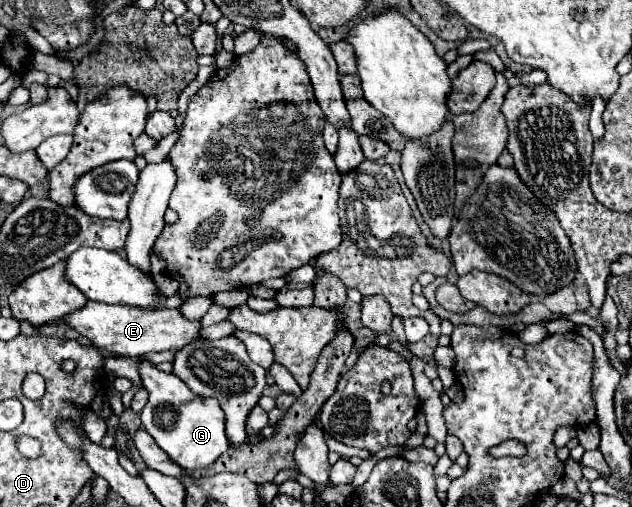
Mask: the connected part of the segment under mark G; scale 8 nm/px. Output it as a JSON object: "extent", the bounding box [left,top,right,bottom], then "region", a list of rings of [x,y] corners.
{"extent":[137,359,229,471],"region":[[[141,359],[137,369],[143,387],[149,391],[149,403],[141,411],[141,421],[147,433],[171,457],[171,461],[175,461],[185,471],[213,465],[229,449],[225,419],[219,403],[215,403],[215,399],[207,399],[205,405],[205,399],[195,395],[175,373],[165,373],[151,361]]]}

